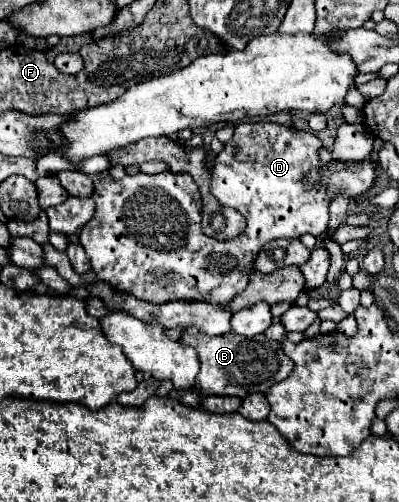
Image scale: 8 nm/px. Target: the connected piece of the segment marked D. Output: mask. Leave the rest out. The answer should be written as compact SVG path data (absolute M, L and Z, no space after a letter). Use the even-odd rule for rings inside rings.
M243 122L243 124L237 124L235 126L235 134L233 138L223 146L223 150L215 156L213 160L213 166L211 166L211 194L221 202L221 206L231 206L235 210L239 210L245 220L247 220L247 228L243 234L239 234L237 238L233 240L215 240L211 236L205 236L203 230L201 230L201 216L203 216L203 198L201 198L201 192L199 192L199 186L197 182L189 176L189 174L181 174L181 172L161 172L161 174L135 174L135 176L125 176L123 180L113 180L111 176L105 176L101 180L97 180L95 184L95 192L93 192L93 200L97 204L97 210L95 210L95 216L93 220L89 220L89 224L85 224L79 232L79 242L81 246L85 248L87 252L87 258L91 260L91 268L93 272L97 274L99 280L103 282L109 282L113 284L115 288L123 290L123 292L129 292L133 296L137 296L139 300L147 300L147 302L153 302L153 304L163 304L163 302L171 302L171 300L181 300L181 302L209 302L209 304L215 304L215 306L221 306L221 308L227 308L229 302L241 294L247 284L249 284L249 274L253 272L253 264L259 256L259 250L271 242L271 240L277 240L277 238L299 238L301 234L309 232L313 236L321 236L325 230L327 230L327 224L329 224L329 188L325 188L327 184L321 182L321 180L315 180L313 184L307 182L307 176L313 172L313 170L321 170L323 162L319 160L319 150L323 148L321 140L313 134L313 132L307 132L307 130L295 130L291 126L283 126L283 124L275 124L275 122Z

